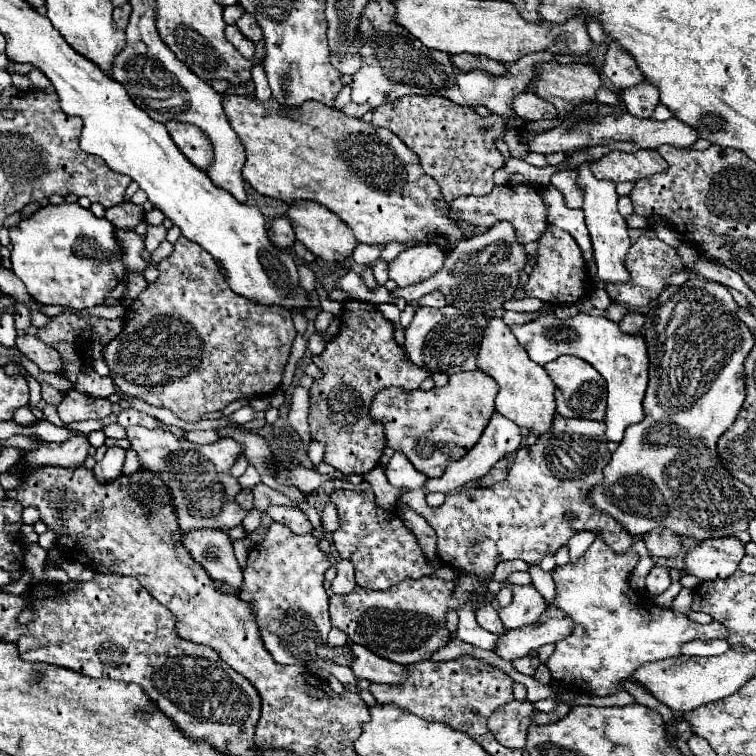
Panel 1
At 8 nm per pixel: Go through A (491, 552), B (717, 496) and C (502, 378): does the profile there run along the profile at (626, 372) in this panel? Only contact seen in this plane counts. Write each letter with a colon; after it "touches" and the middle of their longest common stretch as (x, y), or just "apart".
A: touches (604, 431)
B: touches (645, 390)
C: touches (524, 347)

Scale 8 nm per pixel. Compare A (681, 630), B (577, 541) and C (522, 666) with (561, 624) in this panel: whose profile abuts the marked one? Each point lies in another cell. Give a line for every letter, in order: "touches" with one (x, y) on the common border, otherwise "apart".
A: touches (541, 616)
B: apart
C: touches (523, 656)

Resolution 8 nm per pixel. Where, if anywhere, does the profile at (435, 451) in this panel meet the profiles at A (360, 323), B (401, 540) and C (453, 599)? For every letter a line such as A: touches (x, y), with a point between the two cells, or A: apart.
A: touches (377, 419)
B: apart
C: apart

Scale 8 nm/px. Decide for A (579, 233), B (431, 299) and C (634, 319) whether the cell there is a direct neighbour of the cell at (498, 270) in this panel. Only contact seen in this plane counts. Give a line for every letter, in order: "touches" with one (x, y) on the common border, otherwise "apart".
A: apart
B: touches (434, 290)
C: apart

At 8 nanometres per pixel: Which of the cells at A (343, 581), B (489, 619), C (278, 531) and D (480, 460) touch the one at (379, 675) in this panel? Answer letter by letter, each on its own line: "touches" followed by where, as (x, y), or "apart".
A: apart
B: apart
C: touches (351, 654)
D: apart

